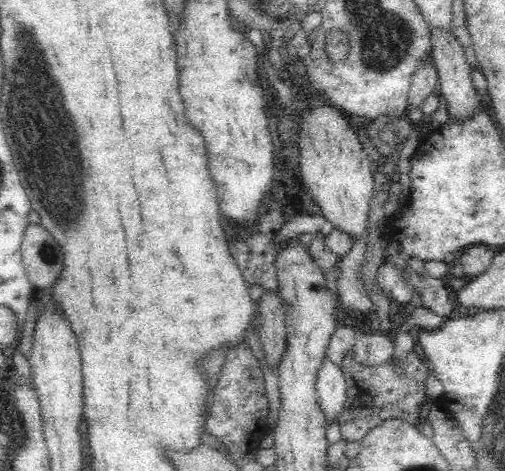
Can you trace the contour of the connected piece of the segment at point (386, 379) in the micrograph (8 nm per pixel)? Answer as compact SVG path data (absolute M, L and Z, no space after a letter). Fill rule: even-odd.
M353 347L343 360L342 373L346 380L346 402L343 412L339 414L338 423L341 427L341 439L346 442L361 440L374 426L385 419L400 418L407 423L419 426L419 407L427 399L425 381L431 369L425 365L420 355L411 351L401 363L395 363L392 358L387 363L377 367L367 367L355 363ZM393 364L402 364L393 367Z

